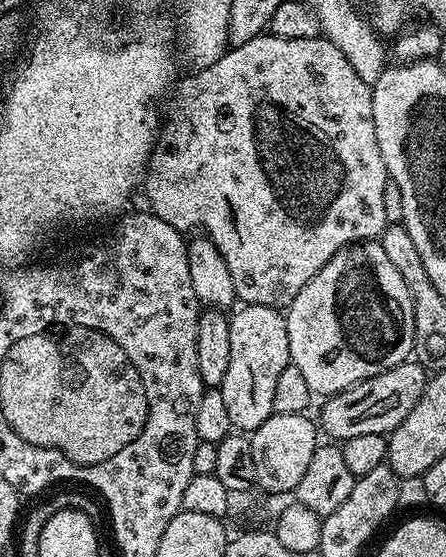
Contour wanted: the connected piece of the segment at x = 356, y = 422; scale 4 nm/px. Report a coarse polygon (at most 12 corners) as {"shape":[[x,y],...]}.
{"shape":[[403,363],[335,393],[321,432],[338,443],[389,435],[426,389]]}

